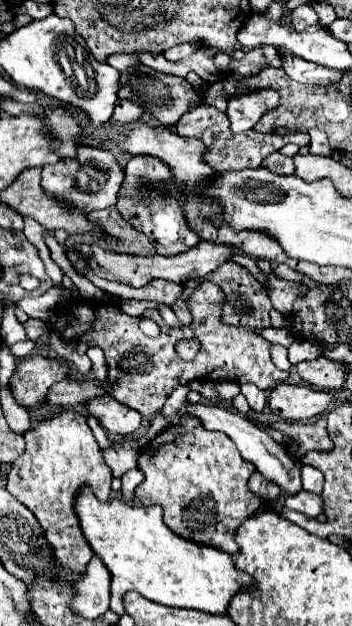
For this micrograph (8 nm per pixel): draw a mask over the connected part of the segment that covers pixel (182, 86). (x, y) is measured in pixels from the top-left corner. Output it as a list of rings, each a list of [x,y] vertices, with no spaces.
[[[142,63],[120,73],[118,99],[128,99],[128,101],[140,105],[146,113],[150,113],[154,119],[158,119],[164,127],[174,127],[180,121],[180,117],[192,109],[192,105],[204,103],[204,97],[184,77],[174,77],[174,75],[156,71],[152,67],[146,67]]]

